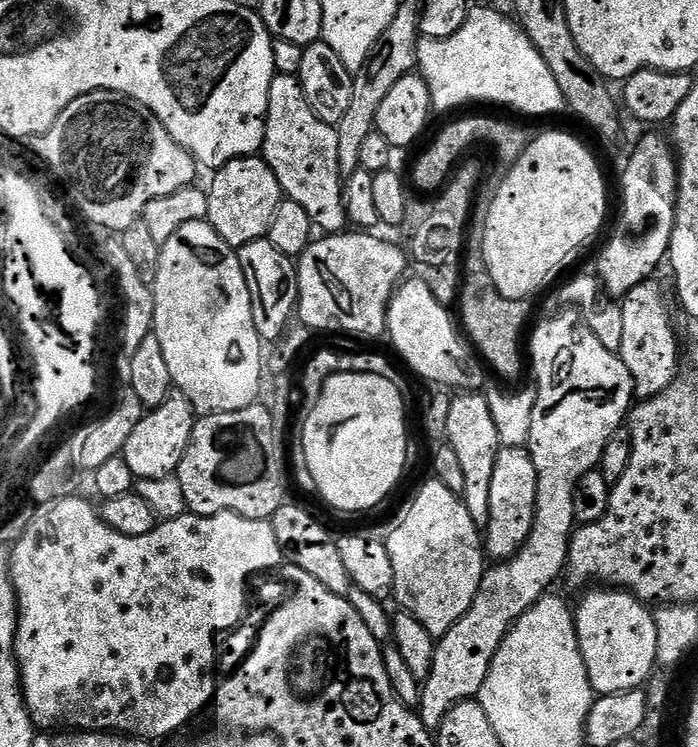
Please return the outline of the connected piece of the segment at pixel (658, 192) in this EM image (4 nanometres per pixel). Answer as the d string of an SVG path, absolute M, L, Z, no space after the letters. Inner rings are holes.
M649 134L644 137L641 144L635 145L632 157L624 168L624 177L620 184L624 187L624 209L620 212L620 221L600 256L599 279L602 281L602 288L609 297L623 298L627 292L634 290L645 280L653 275L652 271L661 263L665 263L670 238L674 234L674 218L676 217L676 194L680 182L678 171L678 157L673 145L667 139Z

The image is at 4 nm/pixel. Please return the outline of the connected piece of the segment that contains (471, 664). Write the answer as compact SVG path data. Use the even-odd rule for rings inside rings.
M560 311L564 312L542 321L536 329L531 329L530 372L536 375L536 405L534 418L530 418L530 438L526 447L538 474L534 526L530 530L530 538L526 538L517 556L513 556L511 560L493 563L485 571L470 610L466 610L464 617L445 636L436 640L434 666L422 682L418 709L421 722L431 730L440 727L442 718L446 718L446 714L450 714L456 704L479 697L482 682L486 682L486 674L490 670L490 662L494 654L498 654L506 634L516 625L516 620L522 618L522 614L526 614L530 606L534 606L534 602L546 595L551 589L548 587L559 576L561 579L568 562L572 533L577 527L574 518L574 486L578 486L578 478L582 478L582 474L593 471L599 465L602 450L606 450L606 442L610 442L612 435L627 421L634 404L636 387L630 378L630 370L626 370L619 355L606 350L606 346L602 346L602 342L594 338L594 330L586 326L579 311Z

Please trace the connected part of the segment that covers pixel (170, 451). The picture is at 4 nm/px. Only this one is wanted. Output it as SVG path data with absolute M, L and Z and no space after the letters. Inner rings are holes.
M179 390L173 391L165 404L145 414L134 434L130 434L130 442L126 442L122 453L134 475L140 480L173 475L186 454L197 419L192 403Z

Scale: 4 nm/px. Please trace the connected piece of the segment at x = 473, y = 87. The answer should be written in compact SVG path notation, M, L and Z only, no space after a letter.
M473 7L468 24L454 38L421 39L416 49L418 72L432 92L432 107L437 113L460 108L471 100L505 104L528 116L552 116L565 111L564 95L554 82L554 74L550 74L550 66L546 66L519 23L508 16L496 8Z

